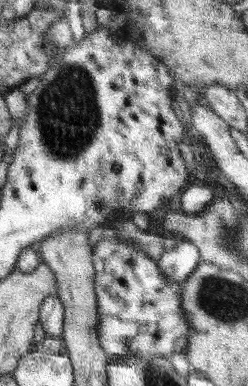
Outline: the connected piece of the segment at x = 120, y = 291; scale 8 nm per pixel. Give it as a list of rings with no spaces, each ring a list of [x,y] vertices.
[[[109,230],[96,246],[92,259],[95,266],[94,294],[97,294],[100,310],[97,334],[109,362],[126,356],[148,360],[186,354],[190,327],[180,306],[182,285],[168,281],[161,274],[156,260]]]

